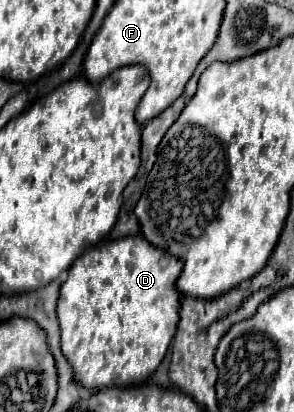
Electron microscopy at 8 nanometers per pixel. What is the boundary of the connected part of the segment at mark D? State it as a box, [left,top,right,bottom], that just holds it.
[58,237,182,389]

